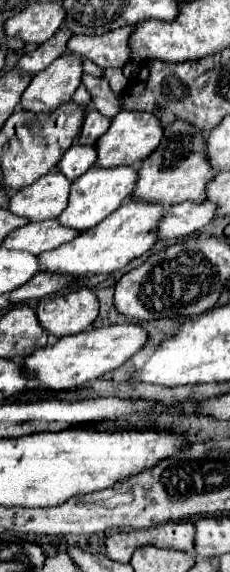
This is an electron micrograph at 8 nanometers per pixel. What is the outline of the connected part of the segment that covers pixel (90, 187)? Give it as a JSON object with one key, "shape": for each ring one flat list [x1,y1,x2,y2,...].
{"shape":[[133,164,117,166,117,168,91,166,83,176,73,180,69,206,57,220,69,228,79,230,79,232,89,230,89,228,97,226,101,220,105,220,111,212,115,212,125,200,131,200,135,184,137,184,137,168]]}

